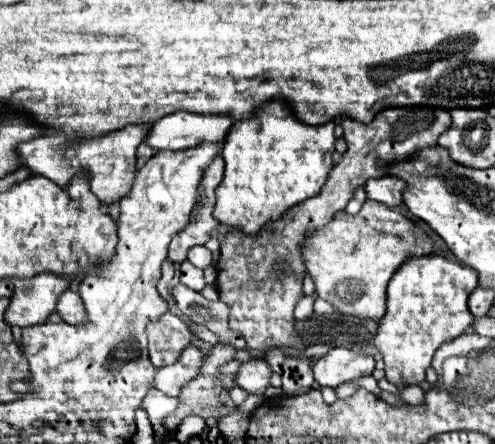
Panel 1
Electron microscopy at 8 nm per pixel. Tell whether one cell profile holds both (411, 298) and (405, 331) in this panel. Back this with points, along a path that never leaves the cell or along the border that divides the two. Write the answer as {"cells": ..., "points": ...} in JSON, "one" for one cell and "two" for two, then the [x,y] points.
{"cells":"one","points":[[401,326]]}

